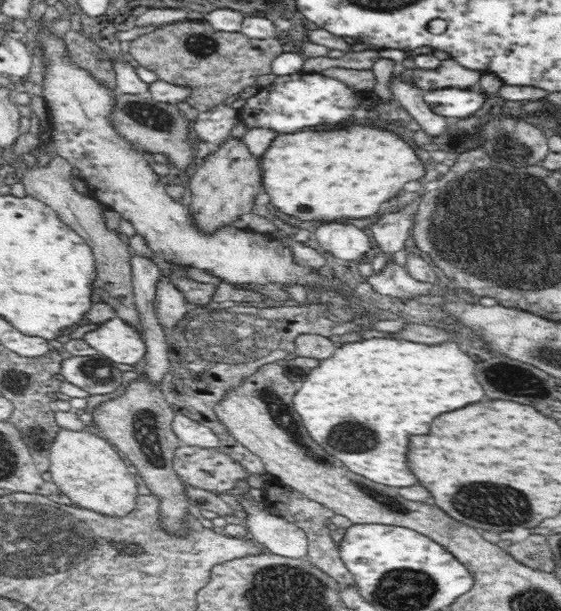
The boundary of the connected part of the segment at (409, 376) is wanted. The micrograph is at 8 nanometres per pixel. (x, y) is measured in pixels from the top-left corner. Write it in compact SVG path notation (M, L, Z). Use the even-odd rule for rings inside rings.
M371 338L357 342L344 343L335 350L333 357L320 360L315 369L310 370L305 381L301 382L300 388L295 392L292 399L296 413L301 417L304 429L310 436L310 439L320 445L328 455L336 457L342 462L344 467L356 475L365 477L375 484L389 487L405 487L415 485L415 477L407 473L407 465L403 465L403 449L407 449L407 437L409 435L423 435L429 433L429 423L439 417L441 413L449 413L461 407L467 407L471 403L479 403L485 399L483 387L475 379L475 361L466 354L457 343L443 342L437 345L425 345L423 343L413 343L412 341L399 340L394 338Z

